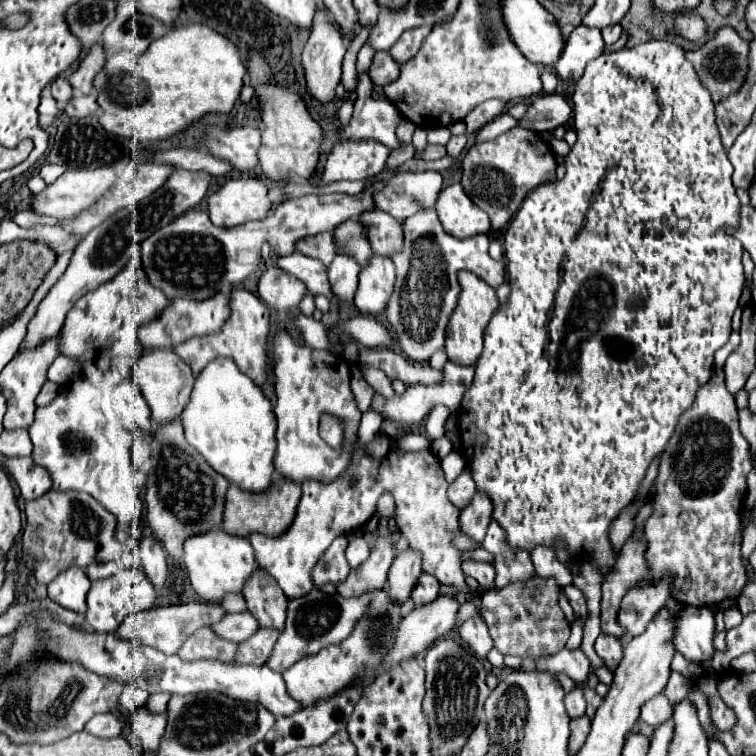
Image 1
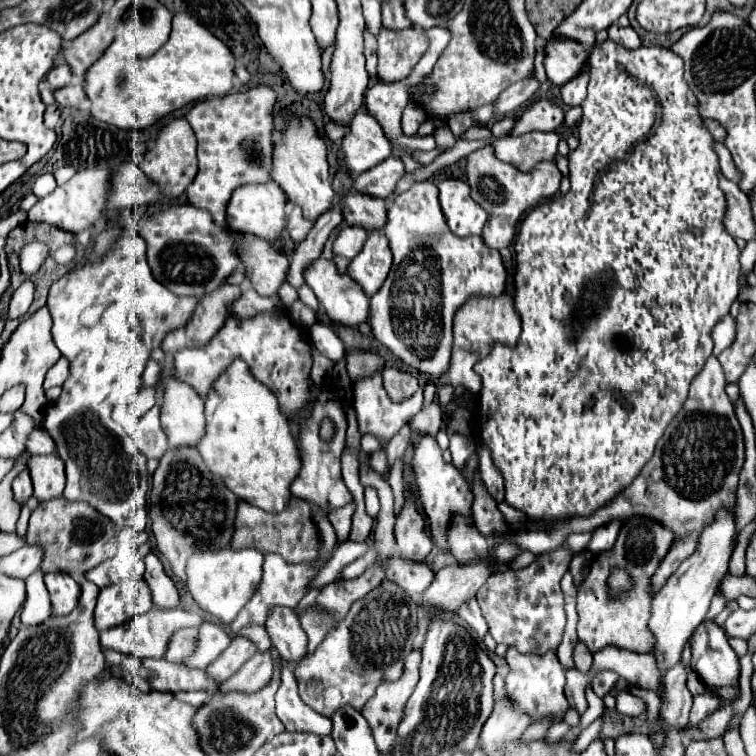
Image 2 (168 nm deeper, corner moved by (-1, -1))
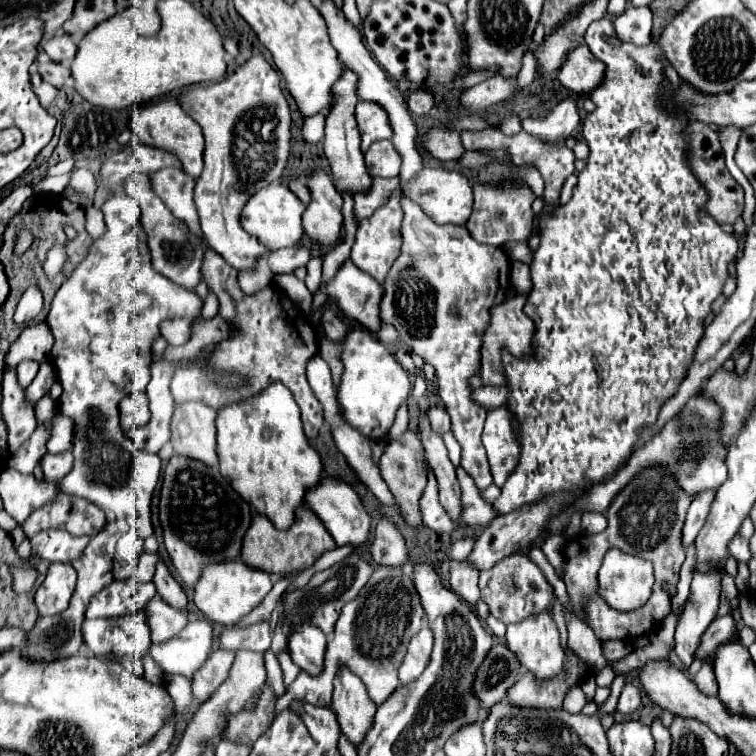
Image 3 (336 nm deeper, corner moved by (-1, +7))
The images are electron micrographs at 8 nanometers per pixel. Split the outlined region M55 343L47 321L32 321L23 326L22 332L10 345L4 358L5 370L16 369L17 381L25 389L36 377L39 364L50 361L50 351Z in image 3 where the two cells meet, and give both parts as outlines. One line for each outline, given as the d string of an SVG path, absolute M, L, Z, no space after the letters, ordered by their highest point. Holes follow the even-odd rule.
M32 321L23 326L22 332L10 345L4 358L5 370L17 369L21 361L30 360L36 363L48 363L50 351L55 343L47 321Z
M25 360L18 364L16 369L16 371L18 371L17 381L20 383L22 389L26 390L26 388L30 386L30 383L32 383L32 380L36 377L38 370L39 363L36 363L36 361Z

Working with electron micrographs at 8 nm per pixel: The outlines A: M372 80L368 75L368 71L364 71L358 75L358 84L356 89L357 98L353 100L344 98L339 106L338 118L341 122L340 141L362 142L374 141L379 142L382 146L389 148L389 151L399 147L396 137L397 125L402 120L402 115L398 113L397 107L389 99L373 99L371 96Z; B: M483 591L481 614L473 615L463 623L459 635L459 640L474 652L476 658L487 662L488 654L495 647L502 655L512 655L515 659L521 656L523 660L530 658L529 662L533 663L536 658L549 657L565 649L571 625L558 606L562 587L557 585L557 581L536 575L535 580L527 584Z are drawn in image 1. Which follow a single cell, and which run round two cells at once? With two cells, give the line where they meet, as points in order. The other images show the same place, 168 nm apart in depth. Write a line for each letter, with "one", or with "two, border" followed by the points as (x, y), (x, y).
A: two, border (354, 103), (350, 117), (342, 127)
B: two, border (480, 615), (488, 631), (494, 646)

